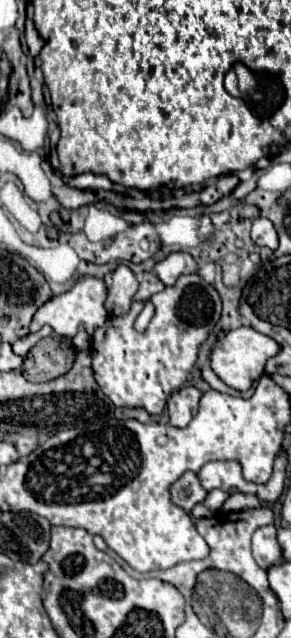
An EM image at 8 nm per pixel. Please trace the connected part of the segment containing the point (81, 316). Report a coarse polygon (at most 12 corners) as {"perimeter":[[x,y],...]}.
{"perimeter":[[81,276],[51,296],[29,326],[73,338],[107,320],[107,286]]}

